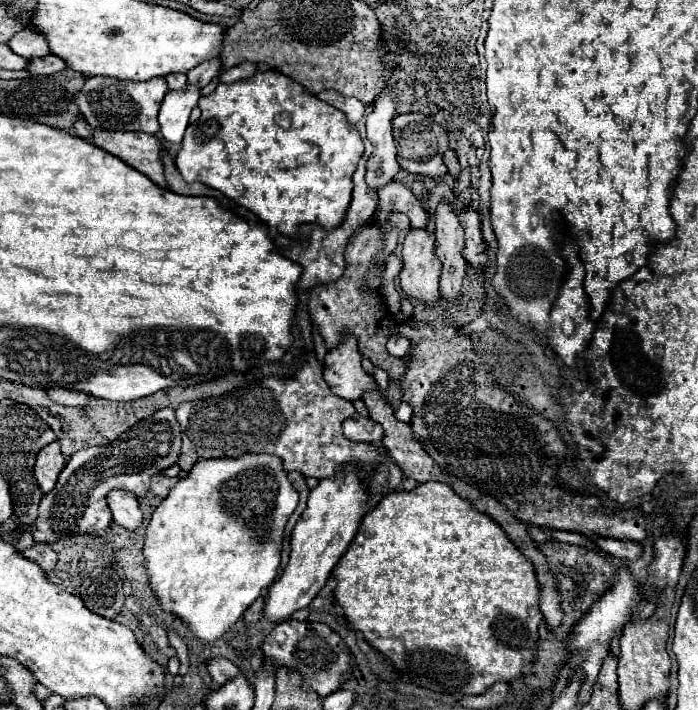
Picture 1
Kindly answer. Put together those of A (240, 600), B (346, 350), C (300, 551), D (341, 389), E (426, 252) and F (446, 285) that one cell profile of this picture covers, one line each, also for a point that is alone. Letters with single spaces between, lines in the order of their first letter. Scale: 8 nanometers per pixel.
A
B D
C
E
F

